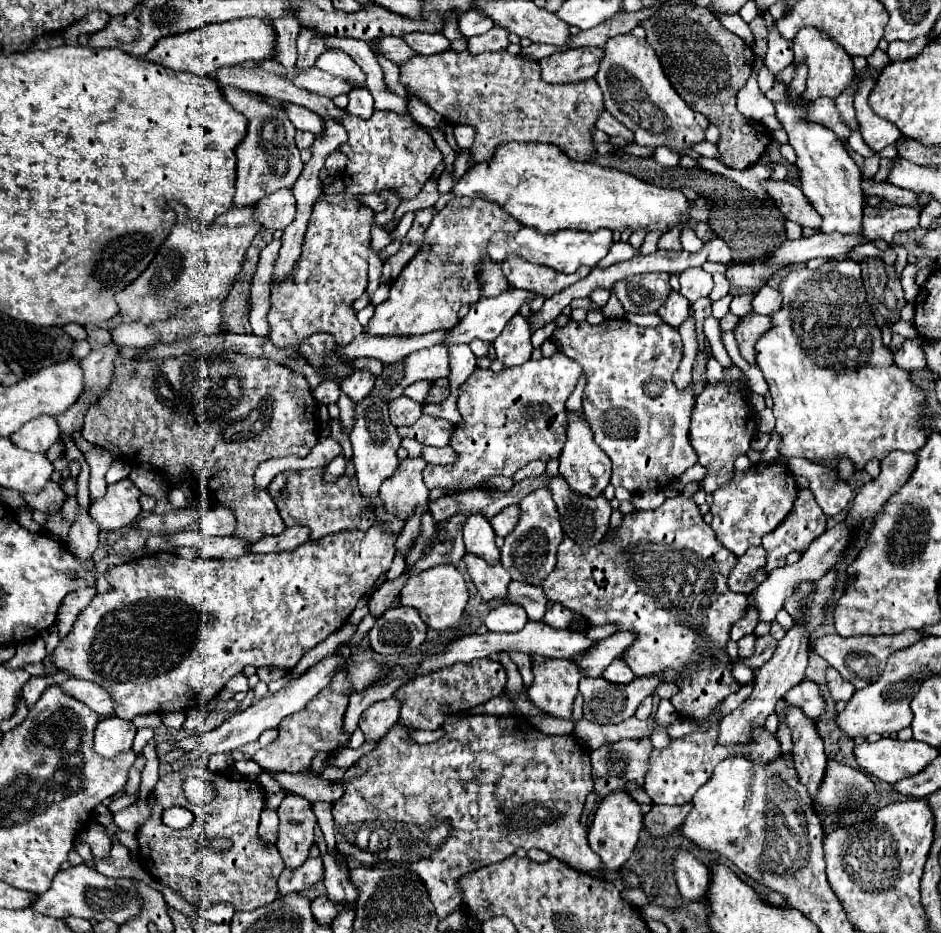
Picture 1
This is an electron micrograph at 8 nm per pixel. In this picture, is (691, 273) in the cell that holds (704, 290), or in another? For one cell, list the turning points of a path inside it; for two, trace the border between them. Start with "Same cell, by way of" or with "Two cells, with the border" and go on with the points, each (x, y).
Same cell, by way of (700, 281)

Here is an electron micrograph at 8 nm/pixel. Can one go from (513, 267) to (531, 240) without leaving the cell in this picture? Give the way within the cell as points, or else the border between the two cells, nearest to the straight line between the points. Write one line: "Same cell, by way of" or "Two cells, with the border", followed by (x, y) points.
Two cells, with the border (501, 263), (505, 262), (511, 255), (520, 255), (528, 260), (528, 262), (532, 262), (532, 264), (548, 266), (548, 268), (553, 268), (558, 272)

